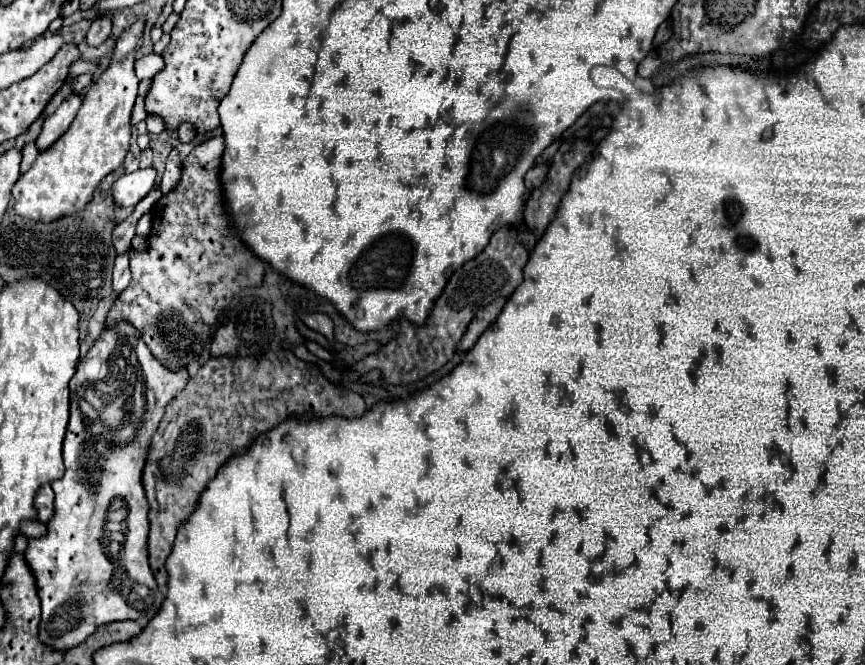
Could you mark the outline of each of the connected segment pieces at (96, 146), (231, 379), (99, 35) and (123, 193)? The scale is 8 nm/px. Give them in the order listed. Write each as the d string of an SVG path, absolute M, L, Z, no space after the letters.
M138 18L118 36L110 66L90 86L82 98L82 106L54 148L40 152L32 168L24 172L12 188L14 210L30 220L50 222L84 208L98 188L100 180L116 170L126 152L132 132L132 108L138 96L138 78L134 74L136 50L142 46L146 18Z
M274 346L262 358L210 358L196 376L188 378L186 388L170 400L166 414L152 436L146 466L142 470L142 484L150 506L148 560L161 593L165 594L167 590L164 562L170 554L176 530L190 518L206 482L216 476L218 468L234 452L244 452L258 434L274 428L292 414L304 416L304 410L312 410L320 418L332 414L358 418L364 414L366 404L362 398L342 398L342 392L322 376L316 364L304 362L290 350Z
M102 14L102 16L98 16L98 18L92 22L92 26L90 26L88 34L86 34L86 42L92 44L92 46L98 46L98 44L102 44L102 42L108 38L110 30L112 30L110 16Z
M152 168L136 170L120 176L112 186L112 198L118 206L136 206L156 184L156 172Z

